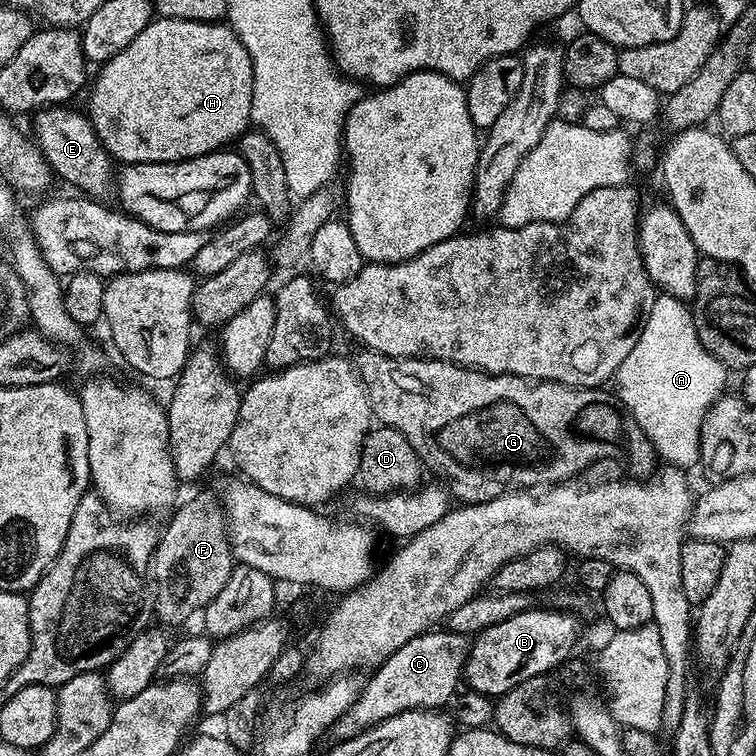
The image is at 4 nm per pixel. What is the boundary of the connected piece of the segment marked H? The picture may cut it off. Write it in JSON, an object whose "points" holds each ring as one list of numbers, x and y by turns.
{"points":[[173,16,153,18,146,26,146,30,142,30,142,34,138,34,138,38,130,42,130,46,126,46,124,50,118,50,112,58,105,60,99,65,97,72,100,73,96,76,96,85,92,88,92,97,88,100,86,112,105,148,117,161,124,164,175,164,178,160,205,156,208,152,231,145,228,144,231,140,232,143,239,141,252,124,252,59,246,46,242,46,242,42,236,37,236,31,227,23,211,20,183,20]]}

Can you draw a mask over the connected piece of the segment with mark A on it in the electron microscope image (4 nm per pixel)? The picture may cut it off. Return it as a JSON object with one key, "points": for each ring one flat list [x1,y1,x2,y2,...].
{"points":[[660,294,651,301,639,325,634,346,616,371,614,384,620,387,619,403,631,416,633,423,646,434,659,459,675,468,691,470,700,462,700,431,705,414,713,401,725,391,724,383,728,375,730,372,724,363,702,346,691,307,683,300]]}

